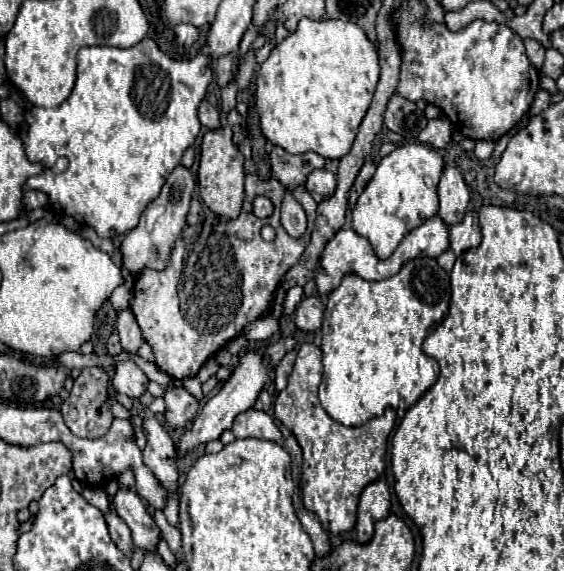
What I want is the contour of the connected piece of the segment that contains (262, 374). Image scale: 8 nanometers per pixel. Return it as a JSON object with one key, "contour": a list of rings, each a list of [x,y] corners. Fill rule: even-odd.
{"contour":[[[247,350],[247,352],[239,358],[239,364],[237,364],[237,368],[231,372],[229,380],[225,380],[225,384],[221,386],[221,390],[219,390],[215,396],[211,396],[211,398],[207,400],[207,404],[201,408],[201,412],[197,414],[197,418],[195,418],[191,430],[187,430],[187,432],[183,434],[181,446],[179,446],[179,448],[181,448],[179,454],[191,450],[191,448],[195,446],[195,442],[217,440],[223,430],[229,430],[231,424],[233,424],[233,420],[235,420],[235,416],[237,416],[239,412],[245,412],[245,410],[249,410],[249,408],[253,408],[253,404],[255,404],[255,400],[257,400],[257,396],[259,396],[259,392],[261,392],[265,380],[267,380],[267,364],[265,364],[265,358],[261,356],[261,352]]]}

